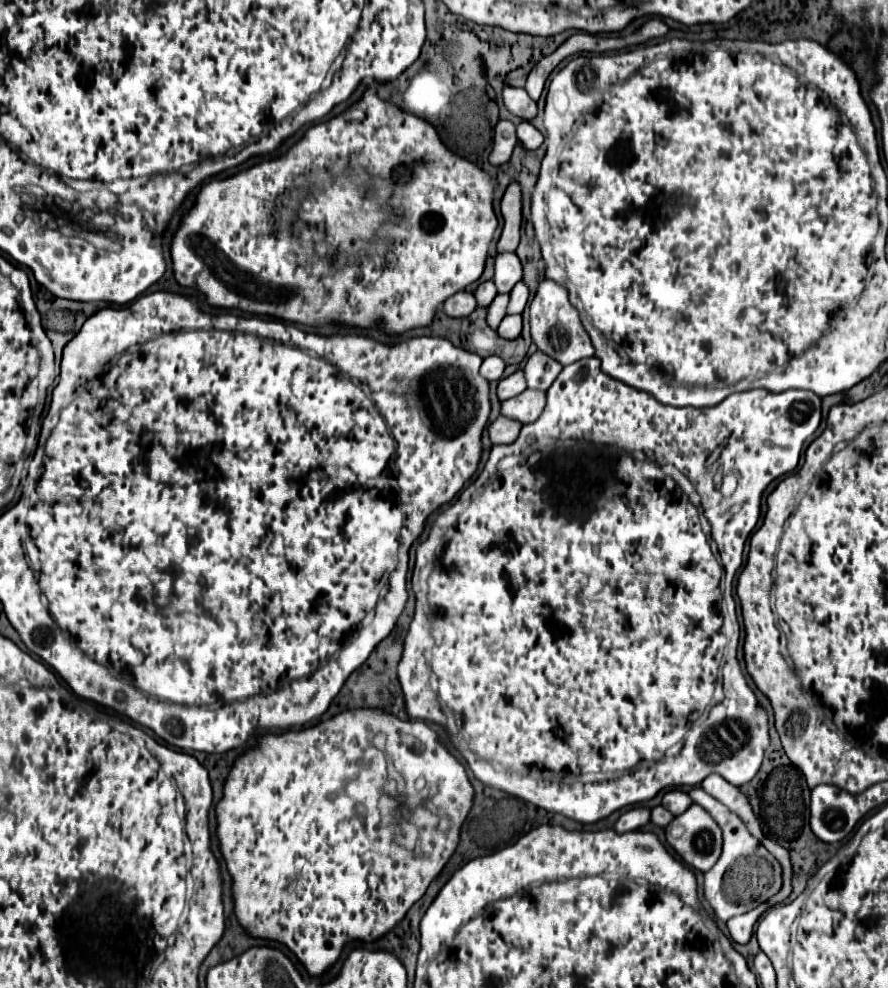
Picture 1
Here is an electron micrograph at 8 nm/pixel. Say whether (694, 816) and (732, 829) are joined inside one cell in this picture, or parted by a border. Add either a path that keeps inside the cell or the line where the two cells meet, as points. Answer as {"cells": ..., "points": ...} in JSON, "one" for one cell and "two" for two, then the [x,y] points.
{"cells":"two","points":[[693,803],[703,807],[713,817],[715,823],[719,825],[722,831],[721,856],[717,863],[705,874]]}

